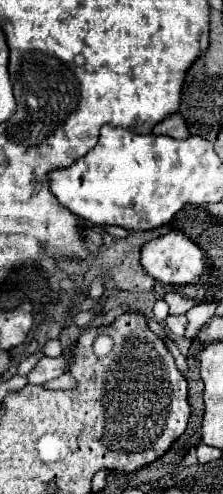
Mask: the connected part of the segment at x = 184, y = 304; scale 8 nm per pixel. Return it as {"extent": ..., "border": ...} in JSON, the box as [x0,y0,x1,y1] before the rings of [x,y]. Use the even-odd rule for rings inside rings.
{"extent":[163,292,197,314],"border":[[[169,292],[169,294],[165,294],[163,300],[169,304],[171,314],[187,314],[193,306],[197,306],[195,298],[187,298],[187,296],[179,294],[179,292]]]}

